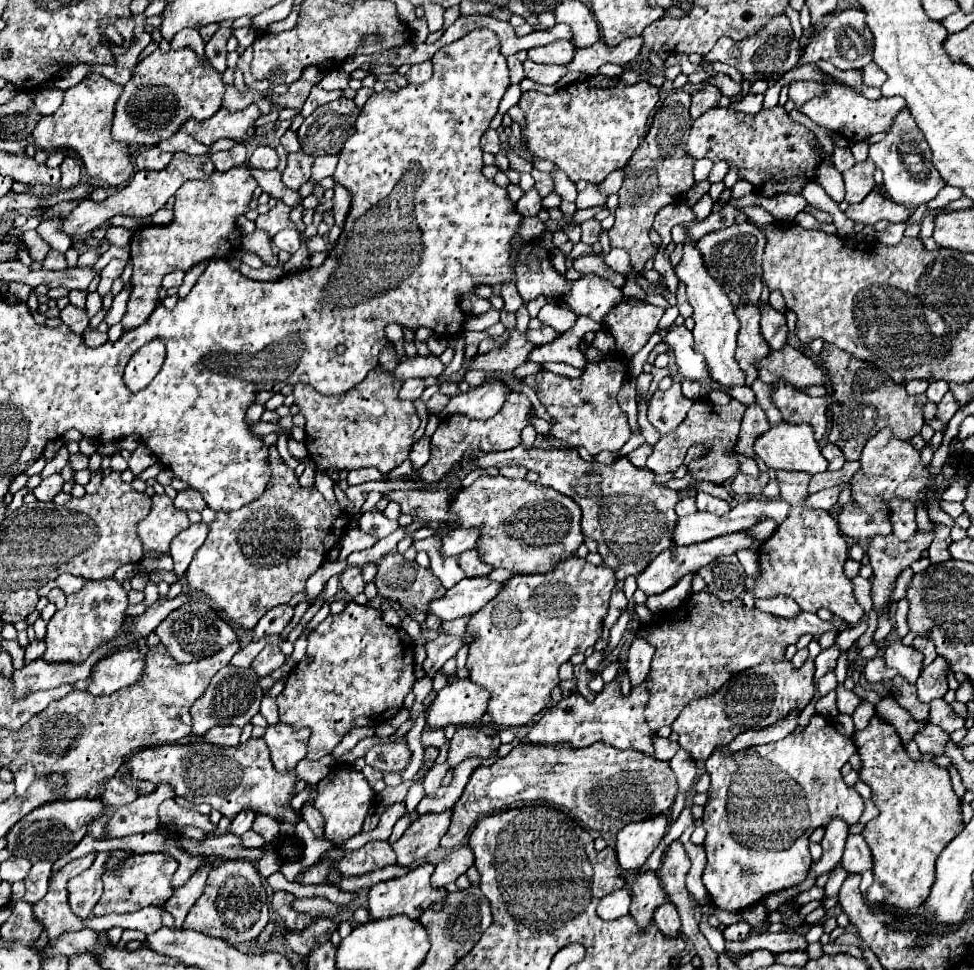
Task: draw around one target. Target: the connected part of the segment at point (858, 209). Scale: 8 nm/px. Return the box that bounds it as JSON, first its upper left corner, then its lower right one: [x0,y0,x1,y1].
[845,191,911,225]

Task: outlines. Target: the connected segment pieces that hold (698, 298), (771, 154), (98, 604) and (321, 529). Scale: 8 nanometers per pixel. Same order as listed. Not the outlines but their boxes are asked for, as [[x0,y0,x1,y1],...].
[[675,241,745,389],[685,105,827,197],[43,579,127,663],[185,447,349,629]]

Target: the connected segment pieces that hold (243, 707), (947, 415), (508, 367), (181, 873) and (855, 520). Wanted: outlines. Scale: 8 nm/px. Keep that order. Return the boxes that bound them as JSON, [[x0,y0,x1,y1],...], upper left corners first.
[[189,665,265,735],[937,393,957,423],[473,329,535,373],[165,847,203,891],[837,431,929,539]]

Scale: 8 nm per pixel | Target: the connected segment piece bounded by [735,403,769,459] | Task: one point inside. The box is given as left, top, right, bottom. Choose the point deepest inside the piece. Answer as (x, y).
(754, 423)

